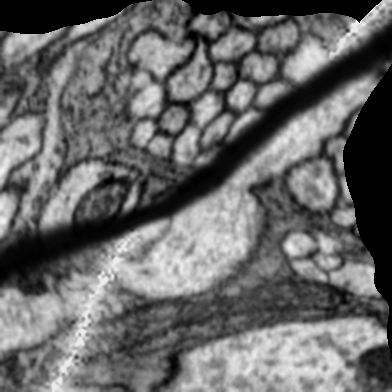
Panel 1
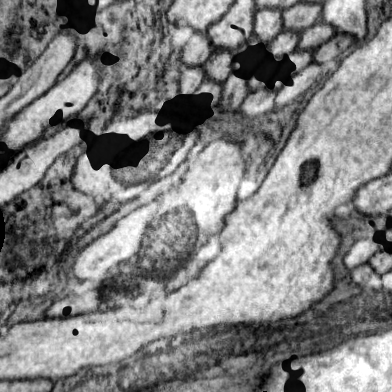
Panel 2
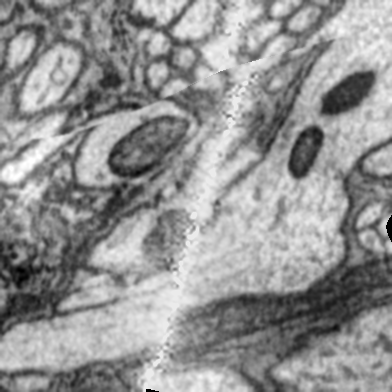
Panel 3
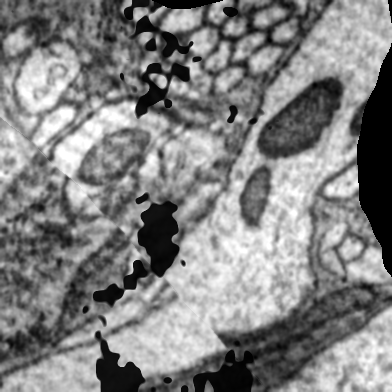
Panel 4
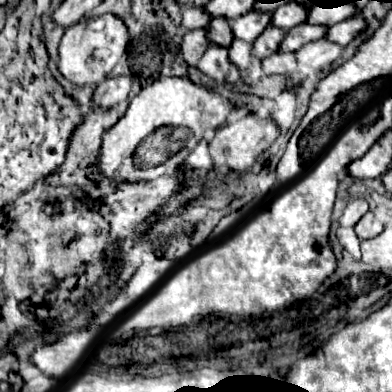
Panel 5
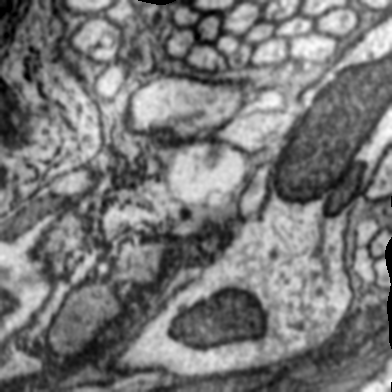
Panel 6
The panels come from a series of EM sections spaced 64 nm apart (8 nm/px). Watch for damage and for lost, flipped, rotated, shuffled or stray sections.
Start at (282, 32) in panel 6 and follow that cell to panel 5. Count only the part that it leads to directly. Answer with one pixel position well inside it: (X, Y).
(307, 33)

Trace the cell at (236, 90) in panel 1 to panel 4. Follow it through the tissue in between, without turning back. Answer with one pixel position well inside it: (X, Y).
(238, 24)

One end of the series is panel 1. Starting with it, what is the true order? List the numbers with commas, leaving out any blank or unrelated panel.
1, 2, 3, 4, 5, 6

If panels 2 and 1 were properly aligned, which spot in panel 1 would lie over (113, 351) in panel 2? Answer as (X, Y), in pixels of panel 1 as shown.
(44, 338)

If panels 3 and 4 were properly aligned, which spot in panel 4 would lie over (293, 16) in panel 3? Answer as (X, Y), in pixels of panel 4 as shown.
(270, 35)

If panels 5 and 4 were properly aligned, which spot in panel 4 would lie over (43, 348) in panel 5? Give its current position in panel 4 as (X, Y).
(26, 377)

